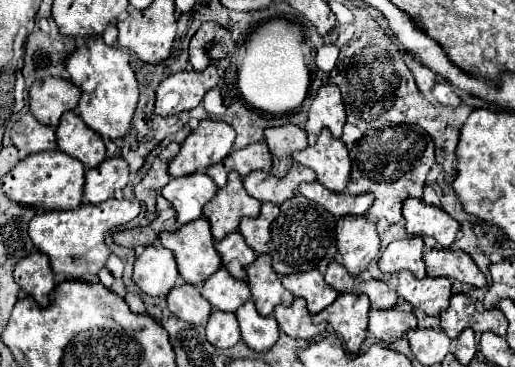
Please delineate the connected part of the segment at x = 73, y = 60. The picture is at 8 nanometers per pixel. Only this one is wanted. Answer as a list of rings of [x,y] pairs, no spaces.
[[[89,35],[67,57],[65,69],[71,81],[77,87],[81,87],[81,99],[79,99],[77,109],[83,121],[103,137],[123,139],[127,131],[131,129],[131,119],[133,119],[137,99],[139,99],[137,79],[131,67],[129,53],[119,47],[105,45],[101,35]]]

